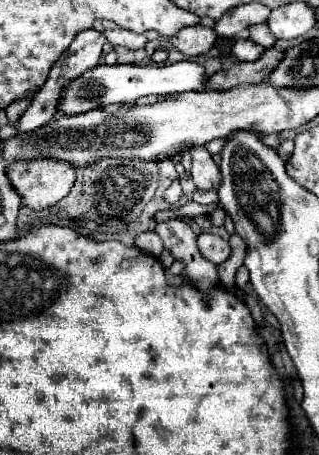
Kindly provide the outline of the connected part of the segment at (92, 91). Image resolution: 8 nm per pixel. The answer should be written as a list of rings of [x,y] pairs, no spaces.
[[[181,61],[173,65],[99,65],[91,69],[91,73],[83,73],[67,85],[67,93],[63,93],[63,109],[61,115],[79,115],[97,107],[105,107],[111,103],[133,103],[145,95],[175,95],[185,91],[203,91],[207,83],[205,69],[195,61]]]

